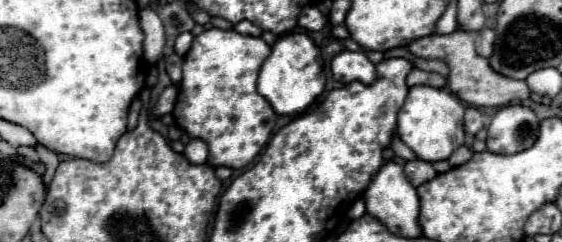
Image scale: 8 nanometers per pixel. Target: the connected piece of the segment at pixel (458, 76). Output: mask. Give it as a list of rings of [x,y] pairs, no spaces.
[[[454,30],[452,34],[440,36],[440,34],[430,34],[426,38],[420,38],[406,46],[414,56],[418,58],[436,58],[446,62],[450,74],[446,76],[448,88],[466,104],[470,106],[486,106],[486,108],[496,108],[496,106],[508,106],[514,100],[528,100],[530,98],[530,88],[526,82],[518,82],[514,78],[502,78],[500,74],[494,74],[490,66],[486,66],[486,58],[482,58],[476,48],[474,48],[474,38],[470,32],[464,30]]]

